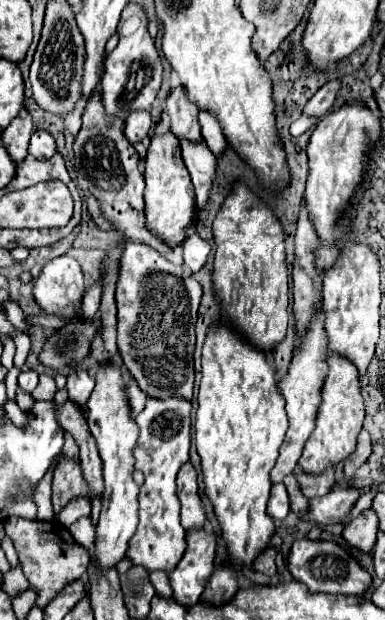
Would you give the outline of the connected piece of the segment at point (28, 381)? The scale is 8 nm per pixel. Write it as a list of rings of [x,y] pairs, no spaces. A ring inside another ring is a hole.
[[[22,371],[22,373],[18,375],[18,385],[20,385],[22,391],[32,393],[32,391],[36,389],[36,385],[38,385],[38,373],[36,373],[36,371],[28,371],[28,373]]]

